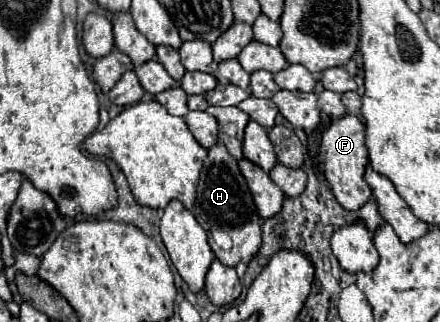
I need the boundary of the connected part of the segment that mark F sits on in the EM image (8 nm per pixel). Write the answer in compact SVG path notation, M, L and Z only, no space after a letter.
M343 115L323 133L320 154L324 162L325 179L329 181L337 201L349 211L357 211L359 207L363 207L371 199L371 187L363 179L369 165L365 149L365 125L355 115Z

